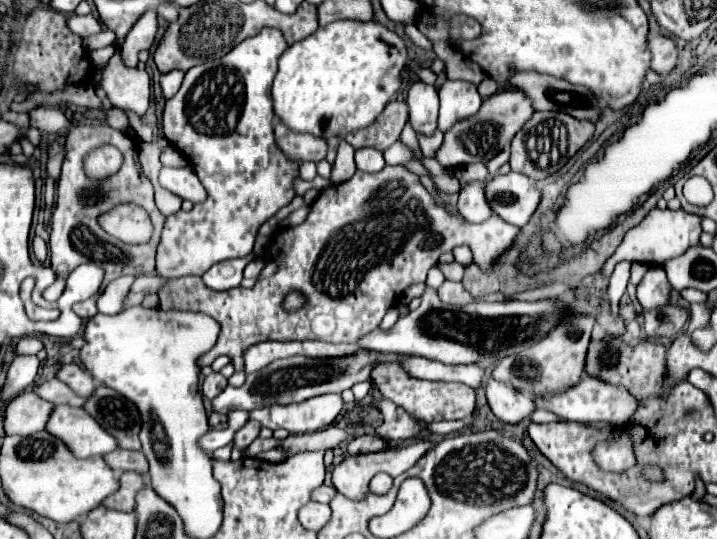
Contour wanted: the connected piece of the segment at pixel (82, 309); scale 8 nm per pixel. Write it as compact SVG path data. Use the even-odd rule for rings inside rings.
M90 298L90 302L82 302L82 304L76 304L76 306L74 306L74 312L76 312L78 316L82 316L84 320L90 320L92 316L96 316L96 314L98 314L98 308L96 308L96 300L98 300L98 298Z

